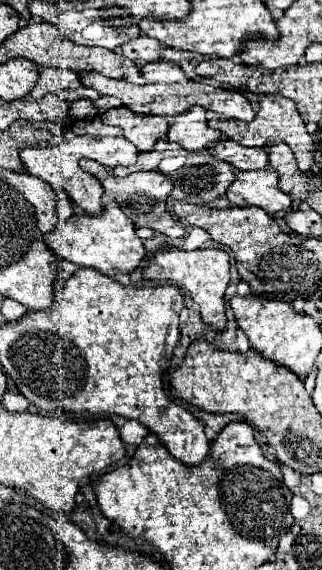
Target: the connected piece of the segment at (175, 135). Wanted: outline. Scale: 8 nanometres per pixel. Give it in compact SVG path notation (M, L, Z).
M191 106L187 114L175 116L171 120L167 138L169 142L181 144L185 150L203 152L211 142L217 142L221 138L221 132L207 126L205 110L201 106Z

